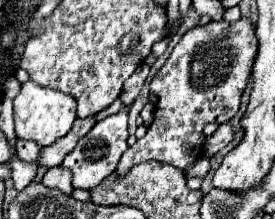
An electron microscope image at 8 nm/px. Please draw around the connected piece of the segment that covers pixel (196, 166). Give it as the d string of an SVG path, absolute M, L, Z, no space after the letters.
M202 156L202 158L198 158L192 166L188 166L188 168L186 168L184 176L186 176L186 178L192 178L192 176L200 176L200 178L204 178L204 176L208 174L208 170L210 170L208 158L206 158L206 156Z

